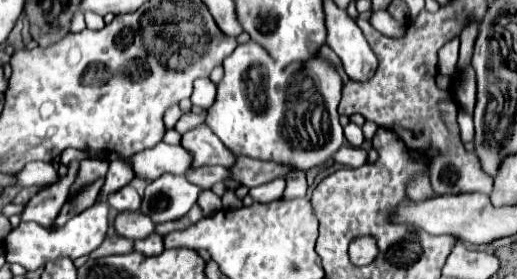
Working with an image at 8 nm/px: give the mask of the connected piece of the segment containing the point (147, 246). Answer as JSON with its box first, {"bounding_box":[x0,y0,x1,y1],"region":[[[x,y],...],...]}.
{"bounding_box":[134,233,164,257],"region":[[[154,233],[152,237],[148,239],[142,239],[142,241],[134,241],[134,251],[150,257],[150,255],[160,255],[164,251],[162,247],[162,237],[158,233]]]}

